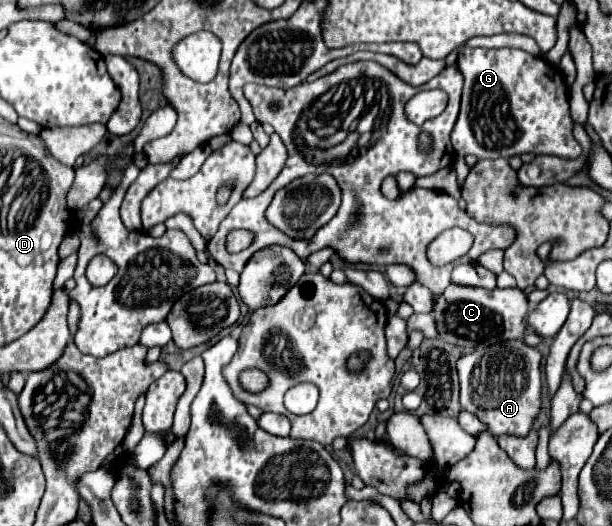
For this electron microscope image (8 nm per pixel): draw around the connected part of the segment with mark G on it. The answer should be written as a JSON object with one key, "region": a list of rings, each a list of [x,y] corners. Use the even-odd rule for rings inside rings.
{"region":[[[461,48],[457,66],[465,78],[461,112],[451,132],[451,144],[457,156],[473,154],[477,158],[511,158],[523,152],[533,152],[555,154],[571,160],[581,154],[581,146],[573,138],[574,122],[569,114],[567,86],[559,68],[517,48]]]}

